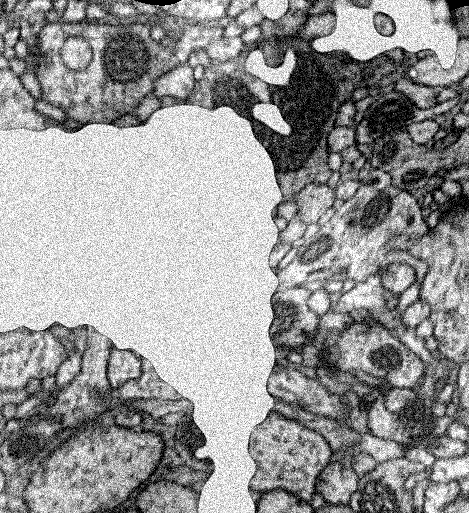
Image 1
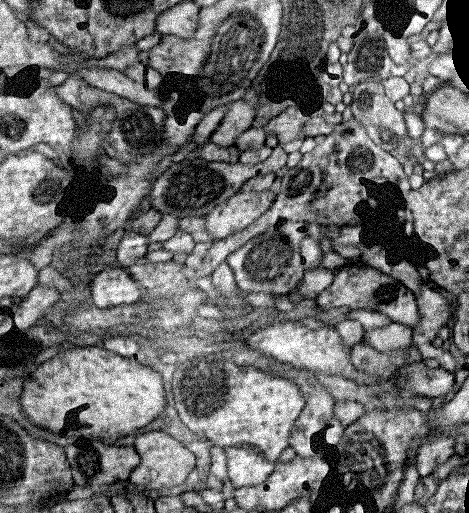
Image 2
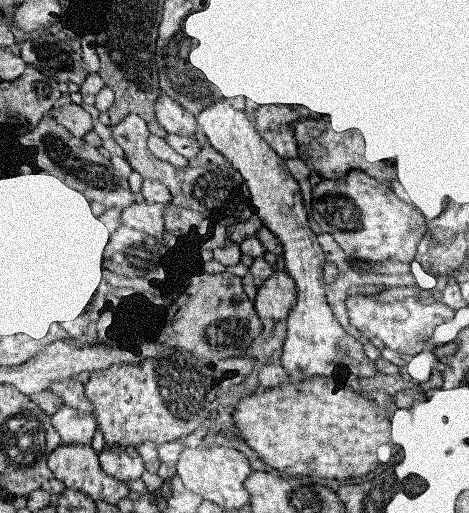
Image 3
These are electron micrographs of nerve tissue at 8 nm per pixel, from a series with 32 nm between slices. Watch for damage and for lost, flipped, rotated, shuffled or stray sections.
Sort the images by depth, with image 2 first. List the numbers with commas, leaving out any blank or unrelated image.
2, 1, 3

